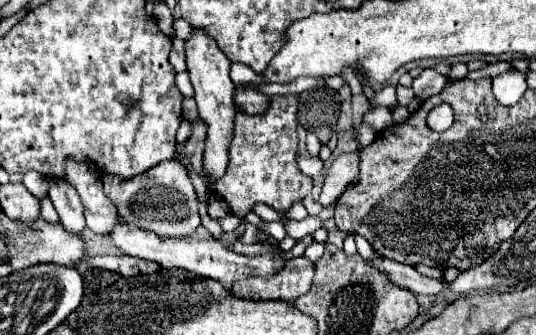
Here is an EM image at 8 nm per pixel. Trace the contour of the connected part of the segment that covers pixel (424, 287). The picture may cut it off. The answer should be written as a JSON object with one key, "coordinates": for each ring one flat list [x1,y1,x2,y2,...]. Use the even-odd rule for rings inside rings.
{"coordinates":[[355,237,357,241,357,249,359,249,359,255,369,263,373,265,379,273,383,273,393,285,397,287,403,287,411,293,423,293,423,295,437,295,443,291,443,283,439,279,431,279,431,277,425,277,425,275,419,275,411,265,405,265,405,263,397,263,393,259,387,259,387,257,381,257,377,255,371,245,367,243,367,239,363,237]]}

